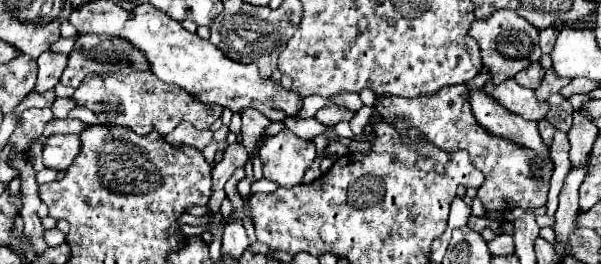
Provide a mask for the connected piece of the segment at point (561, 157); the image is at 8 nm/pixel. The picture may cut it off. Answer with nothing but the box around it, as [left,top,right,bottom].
[547,132,569,216]

